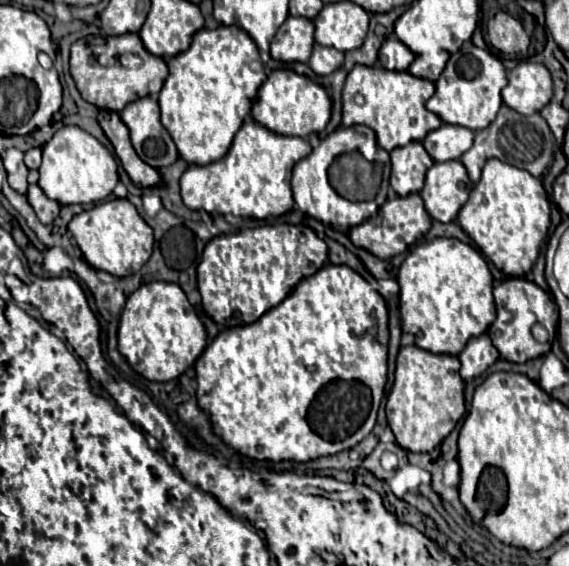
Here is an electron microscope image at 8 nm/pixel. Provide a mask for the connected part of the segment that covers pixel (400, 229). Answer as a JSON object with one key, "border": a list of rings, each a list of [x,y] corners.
{"border":[[[411,193],[407,197],[395,197],[385,201],[377,215],[373,215],[369,221],[355,225],[349,231],[349,239],[355,247],[367,249],[379,259],[391,259],[399,253],[403,253],[409,245],[413,245],[417,239],[421,239],[431,229],[431,217],[423,207],[423,199],[417,193]]]}

